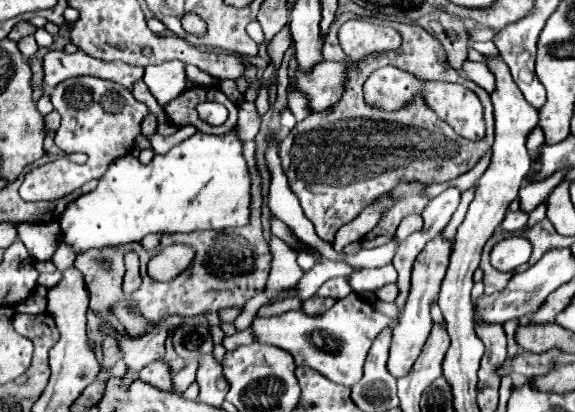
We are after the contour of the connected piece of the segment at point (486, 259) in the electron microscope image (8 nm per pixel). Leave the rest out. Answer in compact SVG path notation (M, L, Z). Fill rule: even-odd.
M496 230L496 234L486 242L484 252L482 252L480 268L484 270L484 296L490 296L490 294L494 294L494 292L500 292L500 290L508 284L508 278L510 278L510 274L498 272L494 266L490 266L490 250L492 250L492 246L494 246L502 236L504 236L504 234L502 234L500 230Z

